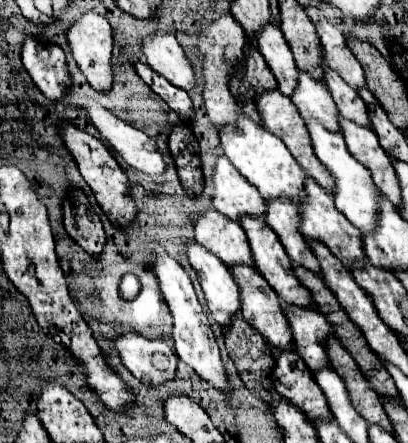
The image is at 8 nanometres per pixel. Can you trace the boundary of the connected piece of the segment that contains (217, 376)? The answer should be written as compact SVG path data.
M154 244L154 250L156 250L156 262L152 264L152 270L156 272L158 280L160 280L160 288L162 288L162 294L170 306L170 312L174 316L174 344L176 344L176 354L182 362L186 362L188 366L194 368L194 372L202 378L202 380L208 380L208 384L216 390L220 390L222 394L228 394L230 392L230 384L228 384L228 376L226 376L226 368L222 364L222 358L220 358L220 350L218 350L218 344L216 344L216 338L212 334L212 328L208 324L208 318L206 314L202 312L202 306L196 298L196 292L192 288L192 282L188 278L188 274L184 272L184 268L174 260L170 258L166 252L164 252L164 246L160 244Z

